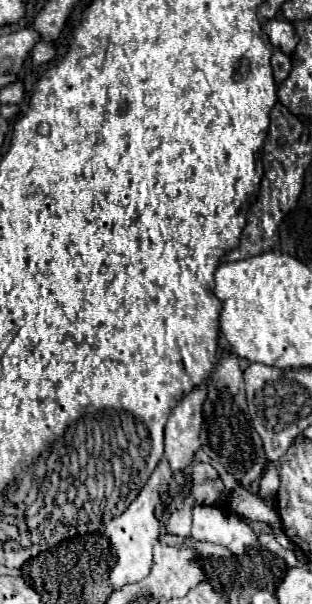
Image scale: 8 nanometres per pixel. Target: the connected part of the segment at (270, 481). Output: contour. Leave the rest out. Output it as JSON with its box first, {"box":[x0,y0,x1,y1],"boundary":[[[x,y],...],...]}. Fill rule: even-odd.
{"box":[259,461,279,497],"boundary":[[[269,461],[269,467],[267,467],[267,471],[265,471],[263,479],[261,479],[261,491],[259,491],[261,497],[271,495],[271,493],[277,491],[277,487],[279,487],[279,471],[277,469],[279,469],[279,463]]]}

